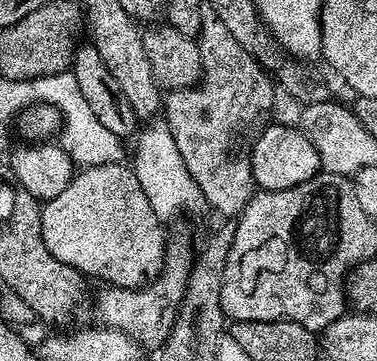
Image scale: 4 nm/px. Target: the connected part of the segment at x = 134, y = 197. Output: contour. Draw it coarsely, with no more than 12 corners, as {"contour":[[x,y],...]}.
{"contour":[[83,168],[41,206],[49,253],[137,289],[163,268],[133,168]]}

